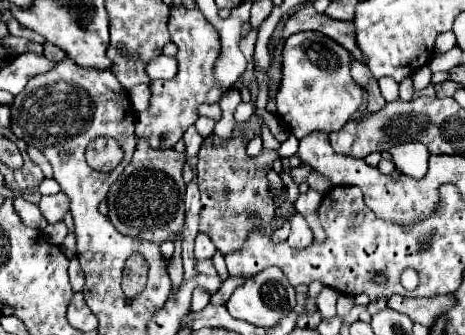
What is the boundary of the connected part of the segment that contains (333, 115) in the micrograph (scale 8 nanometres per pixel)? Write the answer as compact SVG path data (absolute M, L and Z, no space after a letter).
M298 32L282 50L282 86L276 94L278 116L302 140L310 132L340 130L362 106L362 86L350 76L350 54L322 32Z

